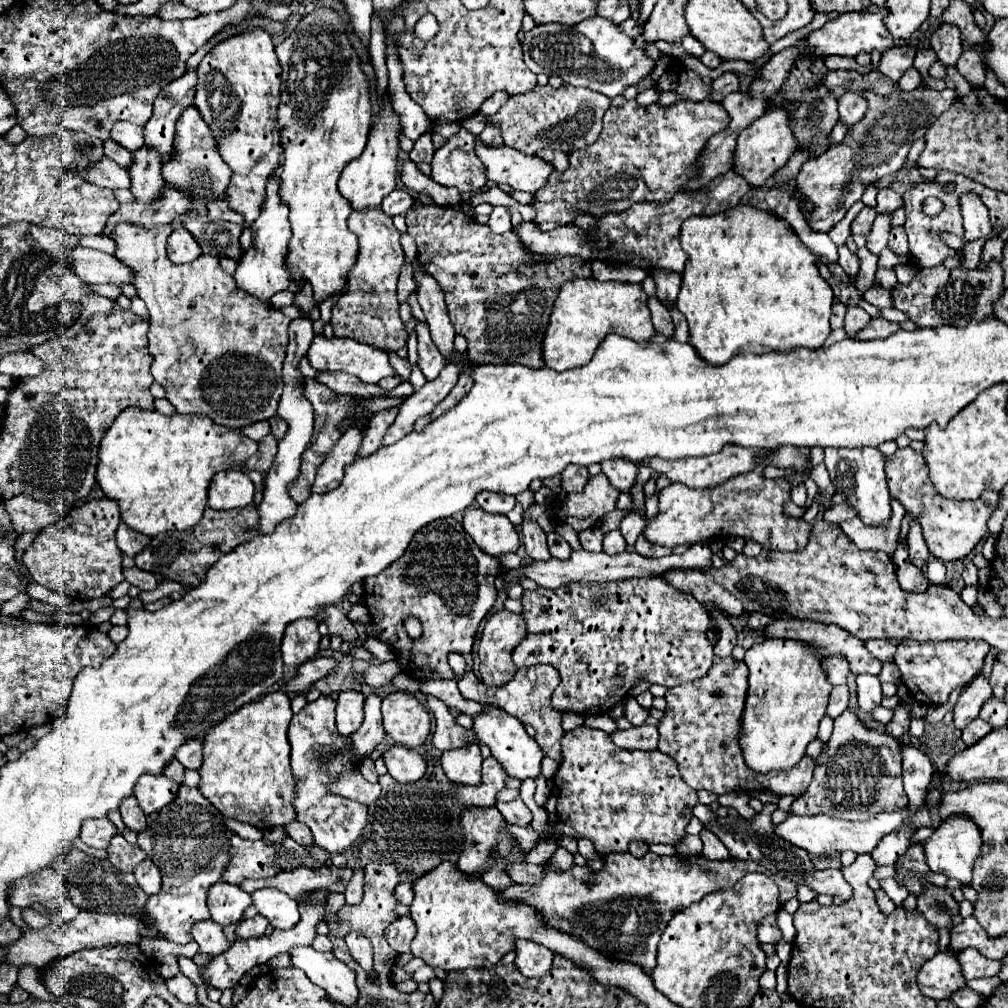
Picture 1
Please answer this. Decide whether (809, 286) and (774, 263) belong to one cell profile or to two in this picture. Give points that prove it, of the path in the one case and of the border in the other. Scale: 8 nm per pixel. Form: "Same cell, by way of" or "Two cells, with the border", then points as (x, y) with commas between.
Same cell, by way of (781, 287)

